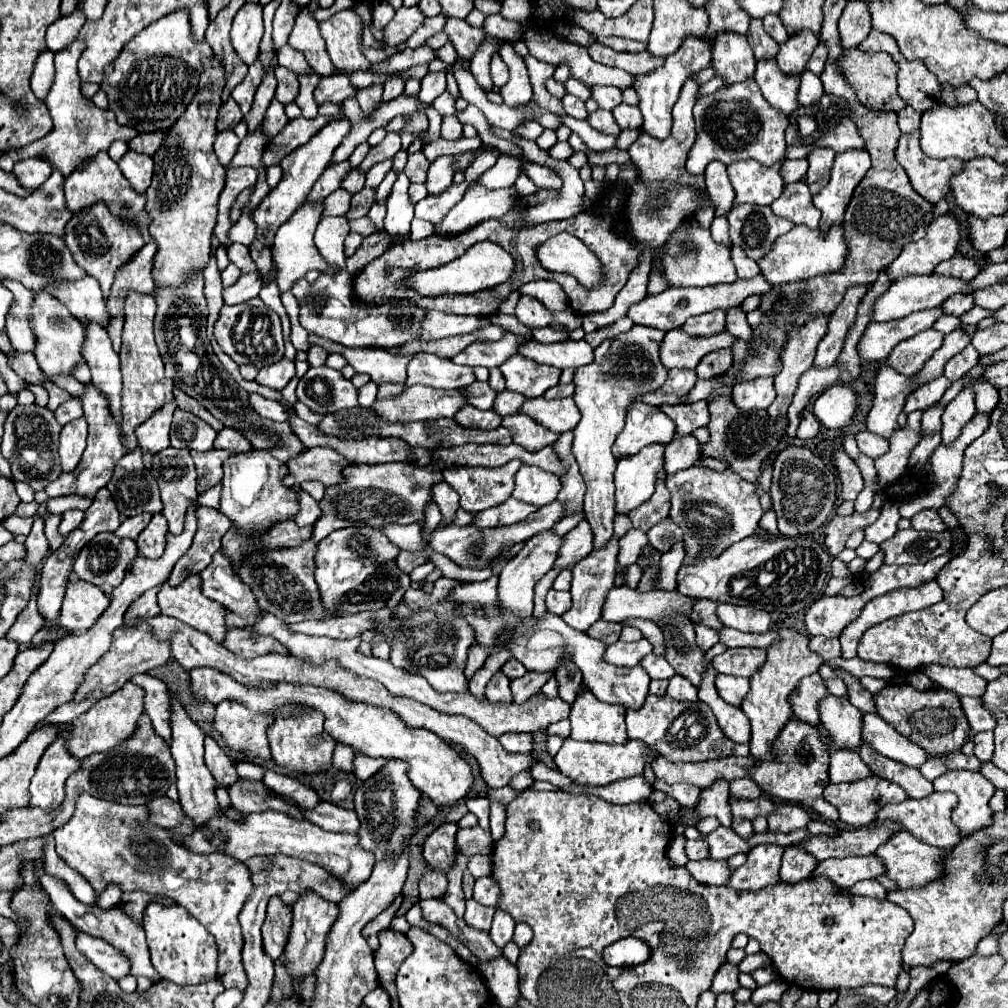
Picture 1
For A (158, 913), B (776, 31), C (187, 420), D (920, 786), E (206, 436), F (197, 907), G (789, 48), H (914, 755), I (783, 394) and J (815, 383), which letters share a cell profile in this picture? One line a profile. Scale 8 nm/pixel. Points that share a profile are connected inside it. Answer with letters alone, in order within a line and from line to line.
A
B
C E
D
F
G
H
I
J

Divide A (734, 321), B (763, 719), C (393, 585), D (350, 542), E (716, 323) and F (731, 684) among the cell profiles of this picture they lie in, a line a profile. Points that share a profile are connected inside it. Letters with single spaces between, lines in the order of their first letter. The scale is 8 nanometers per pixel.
A
B
C D
E
F

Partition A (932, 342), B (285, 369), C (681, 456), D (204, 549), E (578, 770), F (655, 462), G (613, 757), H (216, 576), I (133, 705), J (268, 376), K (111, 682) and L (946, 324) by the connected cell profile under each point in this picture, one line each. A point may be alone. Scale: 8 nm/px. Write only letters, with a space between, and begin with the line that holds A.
A
B J
C
D
E G
F
H
I
K
L

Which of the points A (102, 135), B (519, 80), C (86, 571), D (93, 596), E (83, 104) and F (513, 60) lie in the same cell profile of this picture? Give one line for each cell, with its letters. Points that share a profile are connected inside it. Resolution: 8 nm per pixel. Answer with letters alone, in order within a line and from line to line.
A E
B F
C
D

